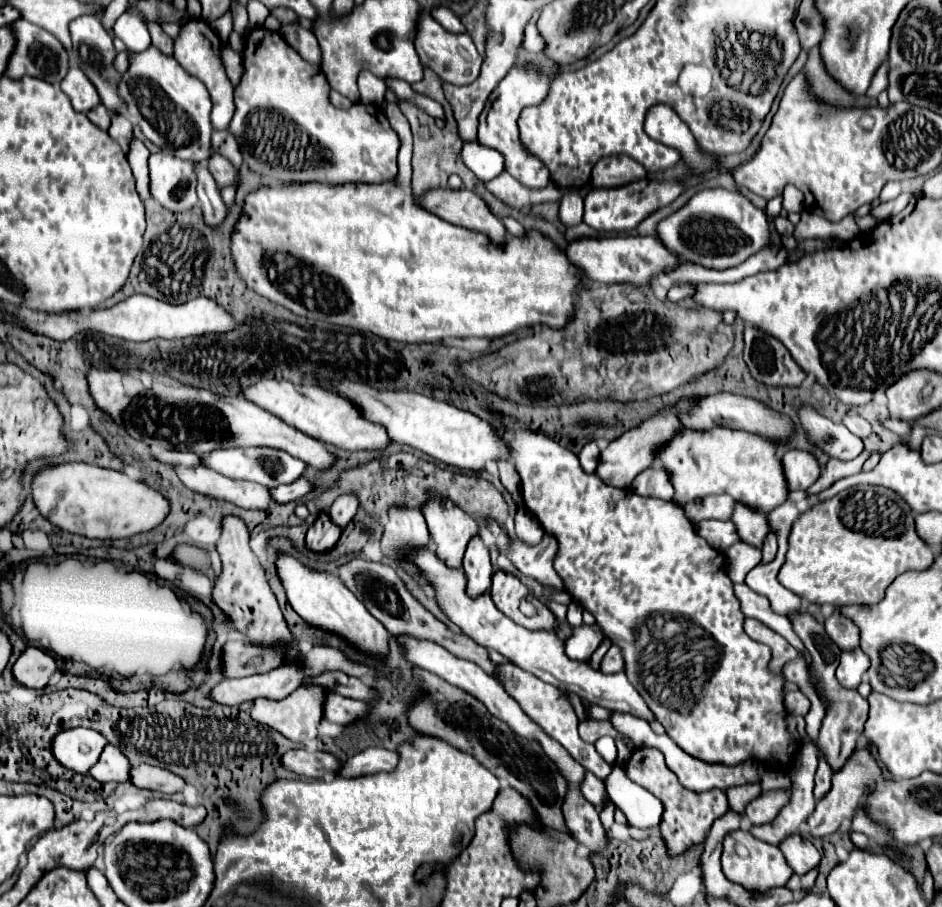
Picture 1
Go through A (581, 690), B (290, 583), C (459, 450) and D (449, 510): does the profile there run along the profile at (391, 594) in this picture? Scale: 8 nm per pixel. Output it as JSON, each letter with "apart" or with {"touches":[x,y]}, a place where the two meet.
{"A":{"touches":[475,641]},"B":{"touches":[363,603]},"C":"apart","D":"apart"}

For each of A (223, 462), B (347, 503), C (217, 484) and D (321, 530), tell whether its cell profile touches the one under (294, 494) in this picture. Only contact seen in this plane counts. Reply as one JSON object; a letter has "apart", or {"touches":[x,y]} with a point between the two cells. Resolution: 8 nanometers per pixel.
{"A":{"touches":[286,483]},"B":"apart","C":{"touches":[271,496]},"D":"apart"}

